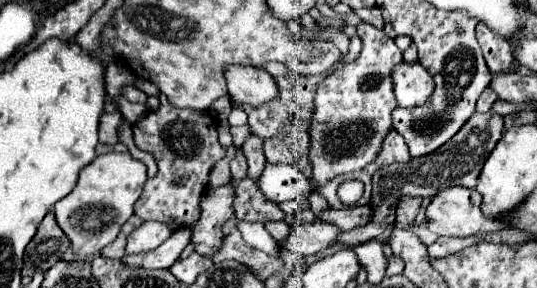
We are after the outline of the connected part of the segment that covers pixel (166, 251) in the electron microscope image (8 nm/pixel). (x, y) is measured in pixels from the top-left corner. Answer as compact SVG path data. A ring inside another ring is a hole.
M181 229L179 233L173 233L163 245L149 253L139 253L139 255L125 255L123 265L127 267L141 267L141 269L169 269L189 243L191 231Z

